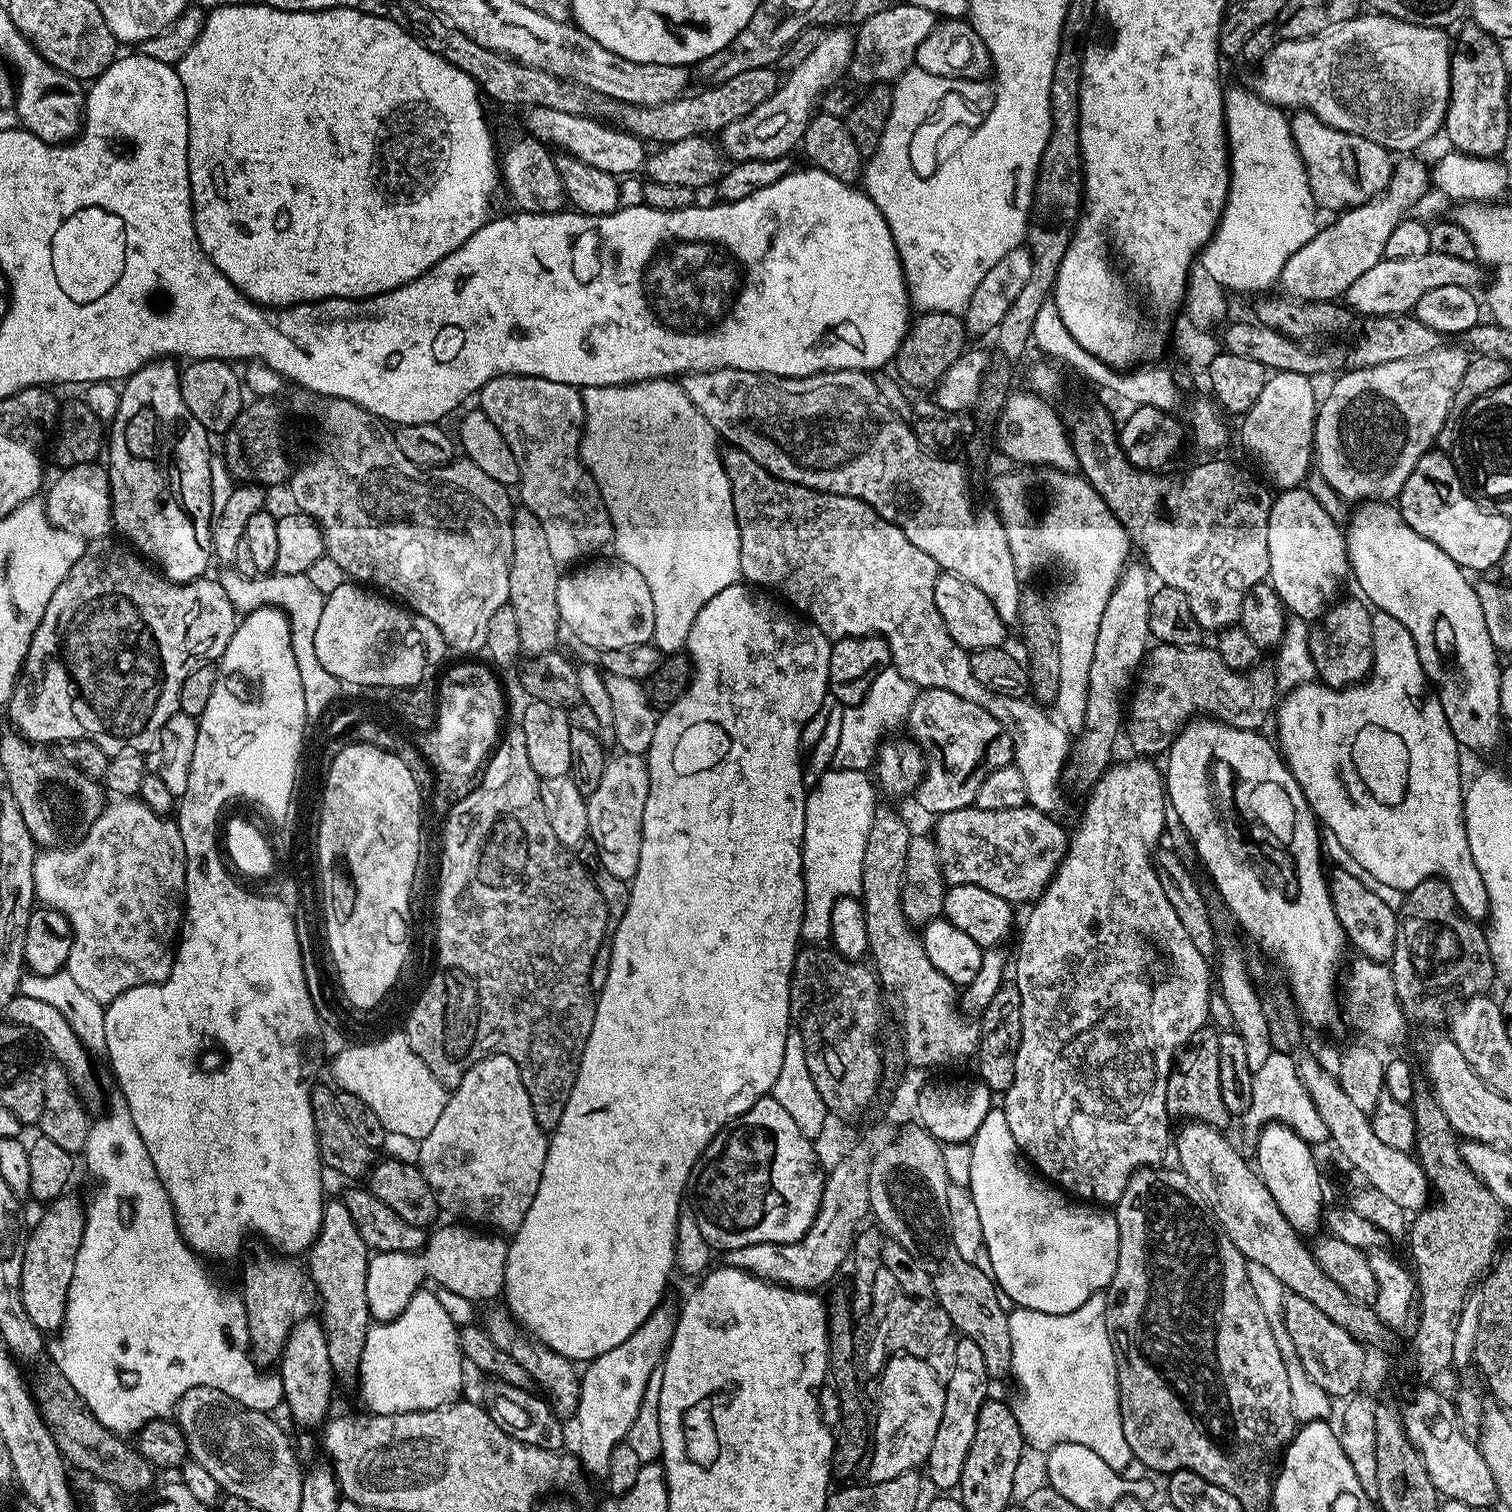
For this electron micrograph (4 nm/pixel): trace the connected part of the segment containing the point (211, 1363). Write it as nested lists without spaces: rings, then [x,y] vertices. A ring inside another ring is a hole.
[[[113,1091],[113,1096],[109,1098],[108,1113],[101,1120],[93,1119],[91,1121],[82,1159],[88,1163],[93,1178],[100,1185],[97,1186],[92,1201],[87,1201],[86,1204],[84,1233],[74,1262],[74,1278],[70,1282],[70,1290],[68,1291],[64,1325],[60,1327],[59,1333],[55,1337],[55,1340],[57,1339],[56,1345],[53,1348],[51,1345],[50,1348],[50,1354],[52,1350],[52,1356],[56,1359],[53,1360],[55,1367],[59,1368],[62,1374],[68,1376],[70,1386],[74,1386],[74,1390],[78,1390],[78,1394],[84,1399],[86,1406],[91,1409],[94,1418],[98,1418],[98,1422],[102,1422],[102,1426],[106,1426],[111,1432],[117,1434],[128,1434],[124,1432],[136,1434],[139,1433],[140,1427],[147,1424],[149,1420],[171,1417],[174,1412],[174,1402],[181,1400],[186,1394],[186,1390],[198,1386],[210,1386],[222,1390],[226,1394],[230,1394],[230,1398],[242,1402],[242,1406],[246,1406],[250,1410],[275,1413],[275,1408],[281,1407],[284,1387],[279,1375],[256,1376],[257,1365],[250,1359],[248,1319],[246,1318],[244,1301],[237,1293],[236,1296],[232,1292],[220,1293],[219,1286],[212,1281],[212,1276],[208,1273],[207,1266],[209,1267],[209,1265],[197,1256],[192,1251],[192,1247],[180,1237],[174,1206],[170,1202],[170,1194],[166,1194],[166,1186],[162,1186],[162,1178],[158,1178],[158,1170],[154,1170],[154,1162],[142,1142],[142,1134],[138,1134],[138,1126],[134,1126],[134,1118],[130,1118],[126,1098],[120,1091]]]

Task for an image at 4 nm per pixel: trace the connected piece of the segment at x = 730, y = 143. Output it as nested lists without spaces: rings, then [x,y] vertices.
[[[844,26],[829,27],[821,35],[818,46],[814,46],[814,51],[810,53],[810,58],[804,59],[793,72],[787,73],[785,80],[788,81],[785,84],[783,81],[777,87],[776,92],[770,94],[770,98],[766,98],[766,102],[762,102],[762,106],[750,110],[750,114],[746,114],[746,118],[738,118],[738,122],[730,122],[730,126],[726,126],[718,133],[718,143],[729,161],[782,158],[783,156],[795,153],[795,148],[797,151],[798,145],[803,141],[806,134],[806,126],[817,111],[825,90],[837,83],[848,71],[848,63],[852,60],[854,36],[851,31],[847,32],[847,30],[849,31]]]

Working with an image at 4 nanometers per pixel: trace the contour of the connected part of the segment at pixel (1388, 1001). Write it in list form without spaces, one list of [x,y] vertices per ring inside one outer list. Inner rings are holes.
[[[1356,958],[1353,962],[1352,973],[1349,974],[1348,981],[1345,984],[1343,981],[1342,984],[1342,1012],[1343,1015],[1344,1012],[1348,1015],[1348,1020],[1354,1027],[1361,1028],[1369,1036],[1369,1041],[1381,1040],[1384,1044],[1400,1044],[1410,1027],[1408,1017],[1396,1001],[1391,967],[1373,960]]]

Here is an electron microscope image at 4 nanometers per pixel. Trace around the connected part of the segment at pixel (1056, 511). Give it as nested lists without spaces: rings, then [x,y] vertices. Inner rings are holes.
[[[1013,470],[1004,476],[995,477],[996,504],[994,511],[999,516],[1010,542],[1010,554],[1014,558],[1014,566],[1017,573],[1032,572],[1043,564],[1065,564],[1072,577],[1064,580],[1056,588],[1052,600],[1050,596],[1050,611],[1052,621],[1058,630],[1058,662],[1060,673],[1058,674],[1058,694],[1054,701],[1054,716],[1062,725],[1065,732],[1079,734],[1084,730],[1086,722],[1086,698],[1088,697],[1088,679],[1090,678],[1090,662],[1094,662],[1094,646],[1098,642],[1098,628],[1102,626],[1102,614],[1106,614],[1106,604],[1110,602],[1110,594],[1114,594],[1114,586],[1118,586],[1118,578],[1128,567],[1128,546],[1130,537],[1127,530],[1118,522],[1118,518],[1108,509],[1106,502],[1102,502],[1100,495],[1090,486],[1083,475],[1075,471],[1062,472],[1059,470],[1045,471],[1044,480],[1052,491],[1052,497],[1048,500],[1048,509],[1041,520],[1032,517],[1032,508],[1028,505],[1028,488],[1024,480]]]

